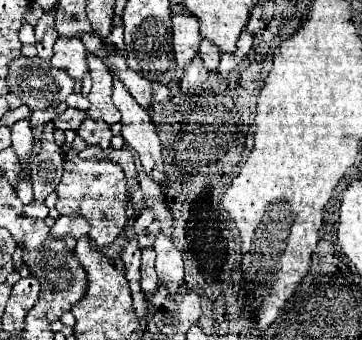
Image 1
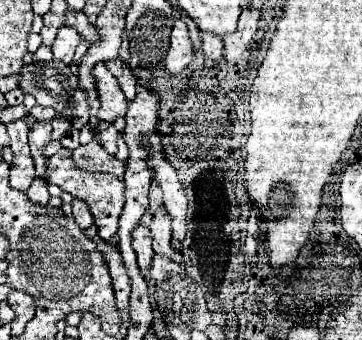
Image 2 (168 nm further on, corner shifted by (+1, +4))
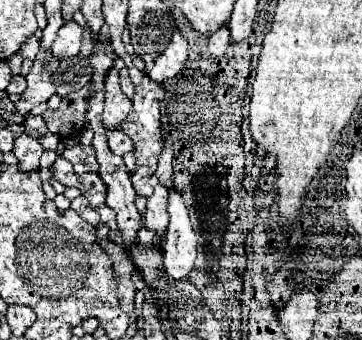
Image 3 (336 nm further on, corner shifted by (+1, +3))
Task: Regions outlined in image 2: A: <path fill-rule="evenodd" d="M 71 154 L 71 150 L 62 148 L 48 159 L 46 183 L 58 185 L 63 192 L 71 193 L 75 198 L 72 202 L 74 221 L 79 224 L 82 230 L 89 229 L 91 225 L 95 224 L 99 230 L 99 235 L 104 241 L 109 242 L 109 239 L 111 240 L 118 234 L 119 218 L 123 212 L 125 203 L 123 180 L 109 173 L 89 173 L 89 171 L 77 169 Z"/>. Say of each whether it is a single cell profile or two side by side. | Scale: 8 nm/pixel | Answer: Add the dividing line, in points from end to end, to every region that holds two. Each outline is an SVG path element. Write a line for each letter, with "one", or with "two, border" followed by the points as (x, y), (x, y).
A: two, border (75, 198), (80, 198), (88, 207), (94, 223)

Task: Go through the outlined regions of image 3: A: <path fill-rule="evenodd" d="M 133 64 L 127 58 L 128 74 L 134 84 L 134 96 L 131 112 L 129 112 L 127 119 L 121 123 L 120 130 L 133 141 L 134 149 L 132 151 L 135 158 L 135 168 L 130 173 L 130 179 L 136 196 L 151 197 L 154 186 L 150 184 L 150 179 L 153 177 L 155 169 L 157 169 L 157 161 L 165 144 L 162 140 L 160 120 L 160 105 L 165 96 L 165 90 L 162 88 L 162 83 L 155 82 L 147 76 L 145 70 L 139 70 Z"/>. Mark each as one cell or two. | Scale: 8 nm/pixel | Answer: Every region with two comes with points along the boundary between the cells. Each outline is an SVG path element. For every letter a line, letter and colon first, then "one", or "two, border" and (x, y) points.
A: one

